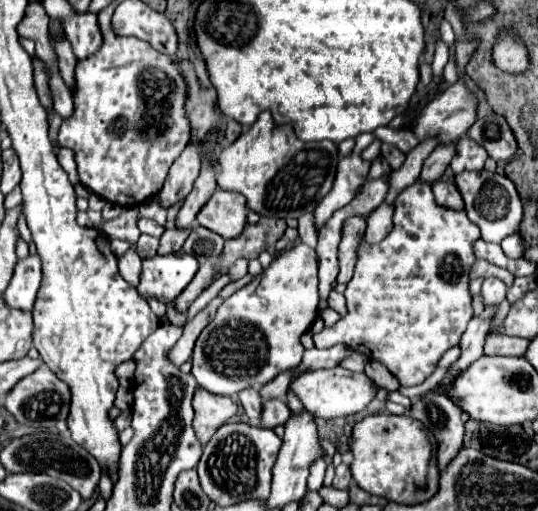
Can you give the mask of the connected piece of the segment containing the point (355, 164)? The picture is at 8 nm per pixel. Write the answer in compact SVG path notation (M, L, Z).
M362 133L356 137L356 147L352 151L352 155L340 159L338 163L338 171L336 171L336 179L334 179L334 187L332 191L322 199L322 203L314 209L314 219L316 219L316 229L322 227L322 223L340 207L348 205L354 199L356 189L364 183L370 163L362 161L360 151L364 151L376 137L372 133Z

